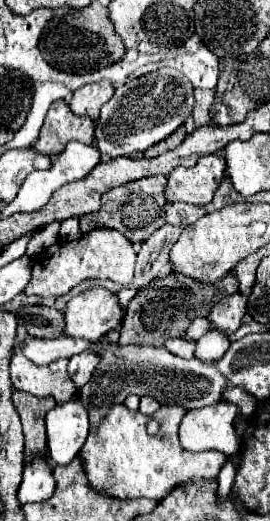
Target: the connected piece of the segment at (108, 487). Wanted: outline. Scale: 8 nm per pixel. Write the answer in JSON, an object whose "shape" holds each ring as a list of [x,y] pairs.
{"shape":[[[115,404],[107,416],[99,422],[95,432],[89,434],[85,446],[81,448],[83,470],[89,478],[89,486],[111,498],[151,498],[161,500],[173,486],[179,486],[191,478],[217,478],[227,456],[217,450],[189,452],[181,448],[177,438],[177,428],[185,410],[179,406],[161,406],[153,418],[159,422],[159,432],[149,436],[145,426],[151,416],[141,412],[131,412],[125,404]]]}

